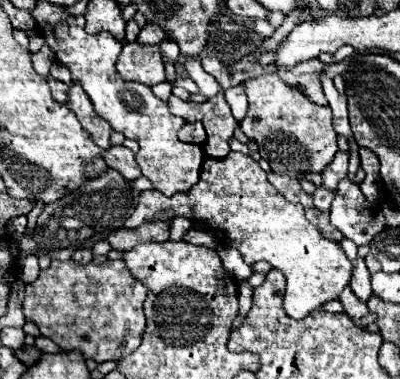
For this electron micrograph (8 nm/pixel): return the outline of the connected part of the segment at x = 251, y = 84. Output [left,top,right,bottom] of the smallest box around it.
[239,73,337,179]

